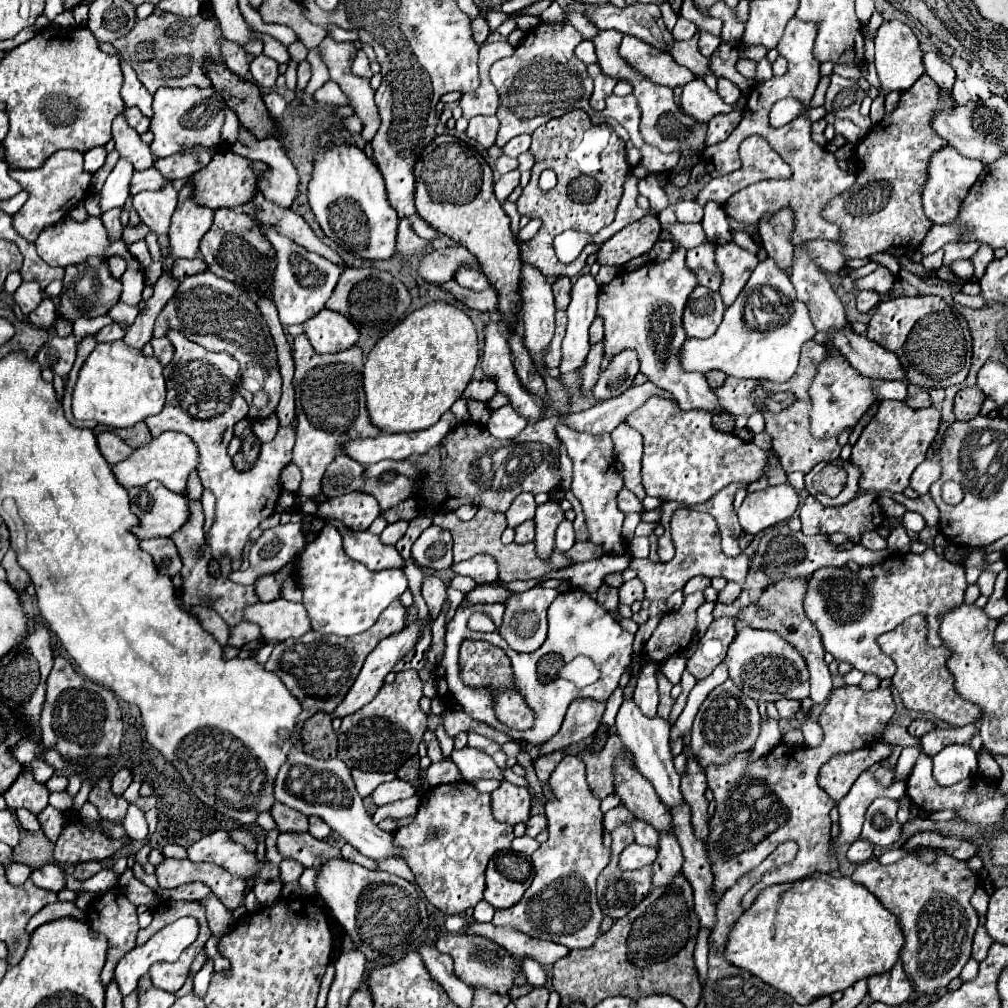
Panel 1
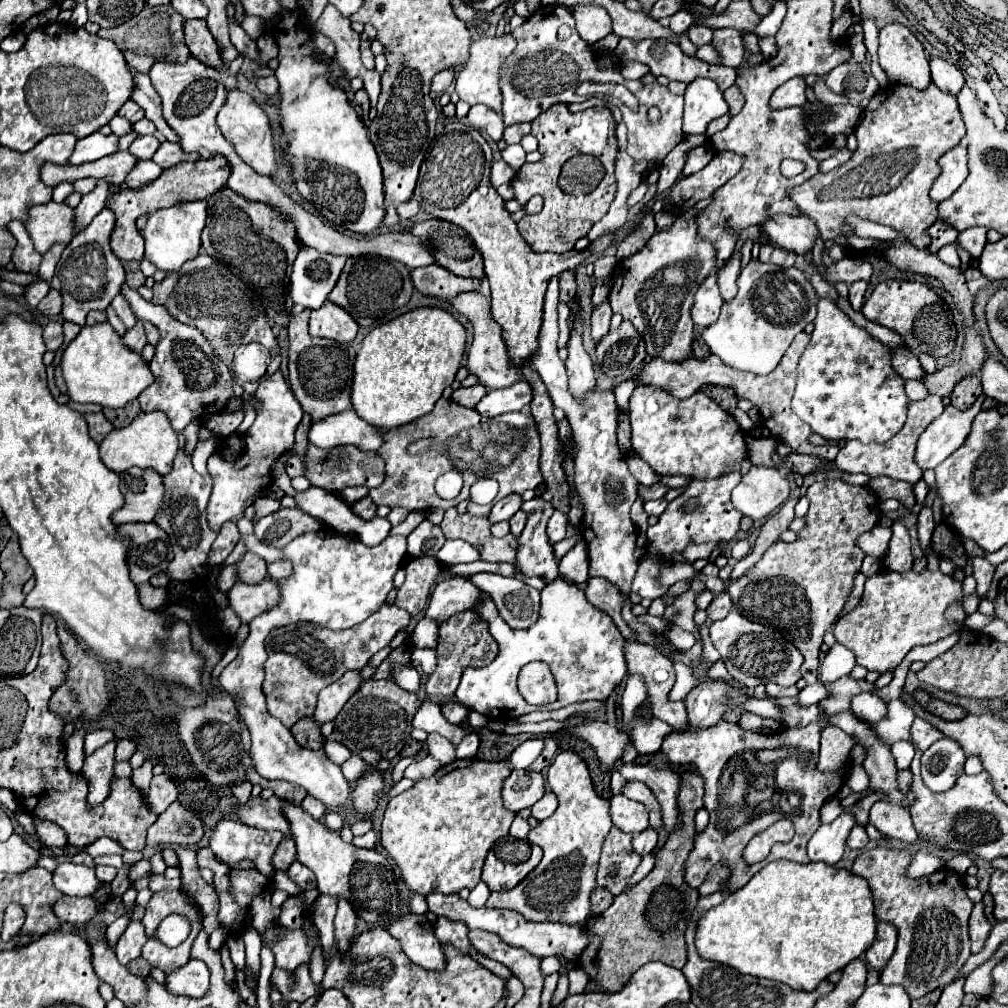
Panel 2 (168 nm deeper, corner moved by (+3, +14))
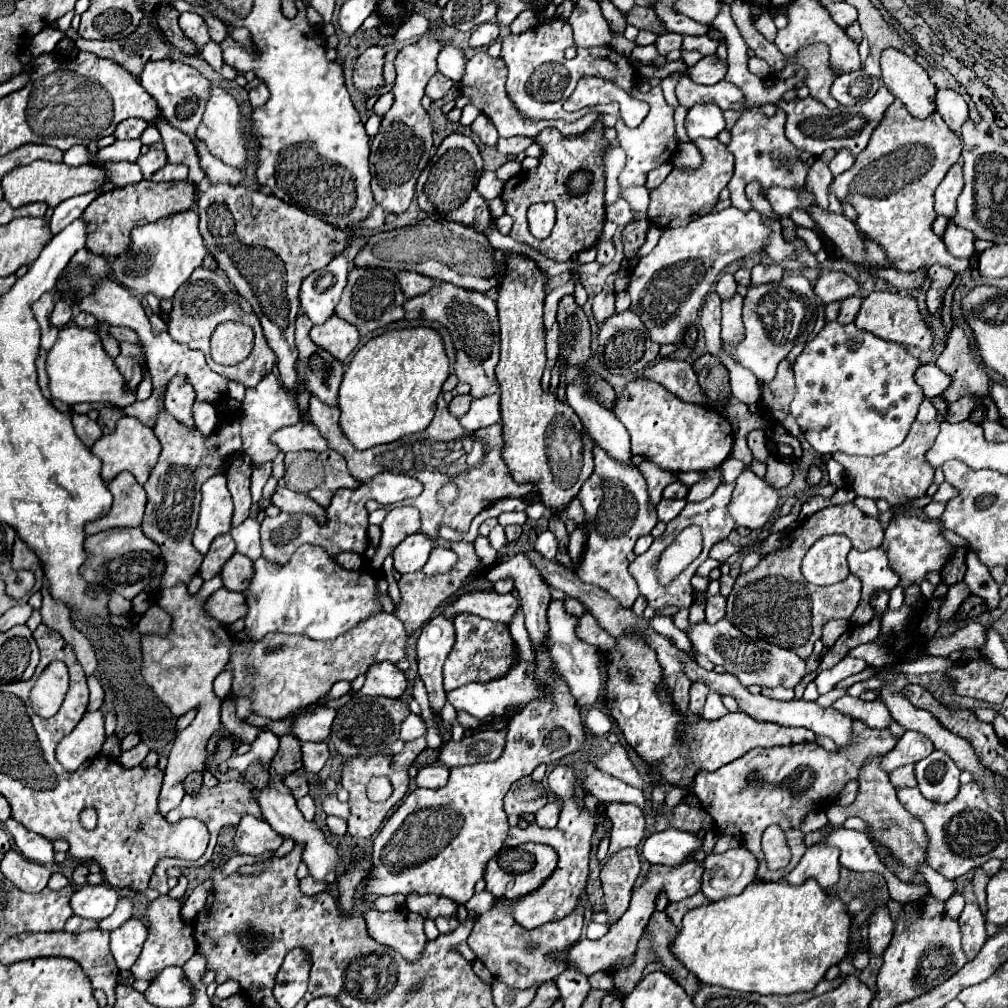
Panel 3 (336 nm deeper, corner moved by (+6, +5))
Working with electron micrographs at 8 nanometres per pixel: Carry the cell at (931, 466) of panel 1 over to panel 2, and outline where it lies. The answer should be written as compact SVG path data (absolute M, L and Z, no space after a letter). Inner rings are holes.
M983 396L969 410L957 410L955 406L947 406L945 412L933 420L933 424L921 434L917 444L915 462L919 468L929 470L941 464L947 456L951 456L969 436L973 418L981 412Z

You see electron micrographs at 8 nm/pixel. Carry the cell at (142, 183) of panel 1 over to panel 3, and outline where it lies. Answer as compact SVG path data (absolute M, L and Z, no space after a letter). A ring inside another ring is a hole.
M34 161L26 167L16 167L12 169L4 179L2 179L2 191L4 199L12 207L22 207L26 203L34 201L46 201L48 207L56 207L64 199L70 199L74 195L90 193L102 187L106 181L106 169L102 165L82 165L82 167L70 167L66 163L50 163L50 161Z

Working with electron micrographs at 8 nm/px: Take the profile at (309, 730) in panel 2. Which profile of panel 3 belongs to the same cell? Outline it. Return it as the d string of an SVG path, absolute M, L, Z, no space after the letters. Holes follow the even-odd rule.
M294 735L280 737L280 749L278 749L278 753L274 757L274 763L272 763L272 775L292 773L300 767L302 767L300 741Z

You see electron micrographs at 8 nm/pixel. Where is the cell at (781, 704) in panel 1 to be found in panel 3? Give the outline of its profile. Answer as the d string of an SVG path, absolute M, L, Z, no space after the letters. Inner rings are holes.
M776 687L776 689L762 689L764 697L770 699L780 699L780 701L790 701L794 699L794 691L792 689L784 689L784 687Z

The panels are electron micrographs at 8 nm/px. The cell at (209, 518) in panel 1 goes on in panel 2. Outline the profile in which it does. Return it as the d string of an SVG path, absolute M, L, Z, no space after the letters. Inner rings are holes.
M215 438L199 440L199 442L195 444L195 450L193 450L191 458L193 458L193 468L195 468L199 474L207 474L205 464L207 464L207 458L209 458L209 456L215 452L215 446L217 446Z

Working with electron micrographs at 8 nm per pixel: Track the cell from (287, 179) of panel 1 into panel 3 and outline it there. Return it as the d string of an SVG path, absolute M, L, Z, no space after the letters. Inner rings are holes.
M216 85L212 87L212 97L206 105L204 119L202 119L202 125L196 131L196 135L208 145L208 151L212 155L220 157L224 163L228 163L232 167L238 167L242 171L246 169L246 165L248 165L248 141L246 141L246 135L242 129L242 113L240 113L236 99L232 95L228 95L224 89L220 89Z

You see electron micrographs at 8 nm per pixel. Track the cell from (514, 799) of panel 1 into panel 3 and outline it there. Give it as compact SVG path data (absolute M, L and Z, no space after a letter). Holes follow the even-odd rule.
M530 775L516 781L504 797L504 811L506 815L522 815L522 813L536 813L548 803L546 787L536 783Z

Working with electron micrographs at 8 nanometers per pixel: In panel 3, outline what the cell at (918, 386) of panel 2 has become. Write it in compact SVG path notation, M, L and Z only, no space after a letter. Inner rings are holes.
M924 399L924 401L920 403L920 407L918 407L918 421L928 423L928 421L932 421L932 419L936 419L936 409L934 409L934 405L932 405L930 399Z

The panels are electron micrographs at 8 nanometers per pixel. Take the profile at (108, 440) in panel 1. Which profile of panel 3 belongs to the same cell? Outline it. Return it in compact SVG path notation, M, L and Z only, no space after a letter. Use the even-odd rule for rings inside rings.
M72 415L72 423L76 429L76 435L84 441L86 447L92 447L102 437L102 429L96 421L92 421L88 415Z

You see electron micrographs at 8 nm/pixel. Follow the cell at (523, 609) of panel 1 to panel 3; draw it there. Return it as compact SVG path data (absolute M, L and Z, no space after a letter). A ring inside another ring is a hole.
M518 609L514 613L514 617L508 623L508 629L510 629L510 635L516 641L516 645L520 645L520 651L524 653L524 657L532 657L532 649L530 649L532 643L530 643L528 631L524 627L524 611L522 609Z

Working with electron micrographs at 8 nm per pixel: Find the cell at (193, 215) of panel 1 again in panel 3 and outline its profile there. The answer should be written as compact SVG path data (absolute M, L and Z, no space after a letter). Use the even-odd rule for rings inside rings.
M190 209L132 229L132 249L114 259L112 275L118 283L138 289L142 295L154 293L158 299L172 299L176 289L202 265L204 255L206 247L198 231L198 213Z

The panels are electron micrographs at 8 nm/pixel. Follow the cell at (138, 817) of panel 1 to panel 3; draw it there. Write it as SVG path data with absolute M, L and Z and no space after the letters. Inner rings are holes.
M140 743L140 745L136 745L134 749L120 753L118 761L120 761L124 767L128 767L128 769L134 769L134 767L138 767L138 765L144 761L144 757L148 755L148 751L150 751L150 749L148 749L144 743Z

